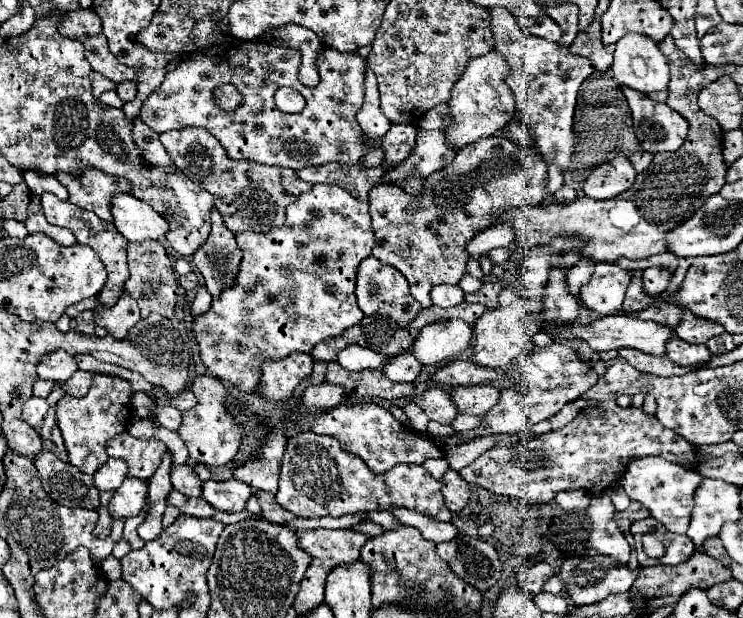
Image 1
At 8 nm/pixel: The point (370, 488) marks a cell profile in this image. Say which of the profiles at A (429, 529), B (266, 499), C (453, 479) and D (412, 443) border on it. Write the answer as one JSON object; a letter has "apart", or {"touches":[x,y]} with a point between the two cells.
{"A":{"touches":[422,513]},"B":{"touches":[282,507]},"C":{"touches":[444,498]},"D":{"touches":[360,457]}}

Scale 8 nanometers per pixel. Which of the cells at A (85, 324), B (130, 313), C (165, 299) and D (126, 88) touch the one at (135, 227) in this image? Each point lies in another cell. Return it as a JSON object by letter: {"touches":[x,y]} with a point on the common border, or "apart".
{"A":"apart","B":"apart","C":{"touches":[143,241]},"D":"apart"}

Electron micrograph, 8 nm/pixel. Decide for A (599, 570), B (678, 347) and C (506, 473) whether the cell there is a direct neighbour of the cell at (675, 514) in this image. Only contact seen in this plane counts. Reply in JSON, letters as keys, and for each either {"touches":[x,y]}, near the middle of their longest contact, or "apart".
{"A":"apart","B":"apart","C":{"touches":[642,457]}}

